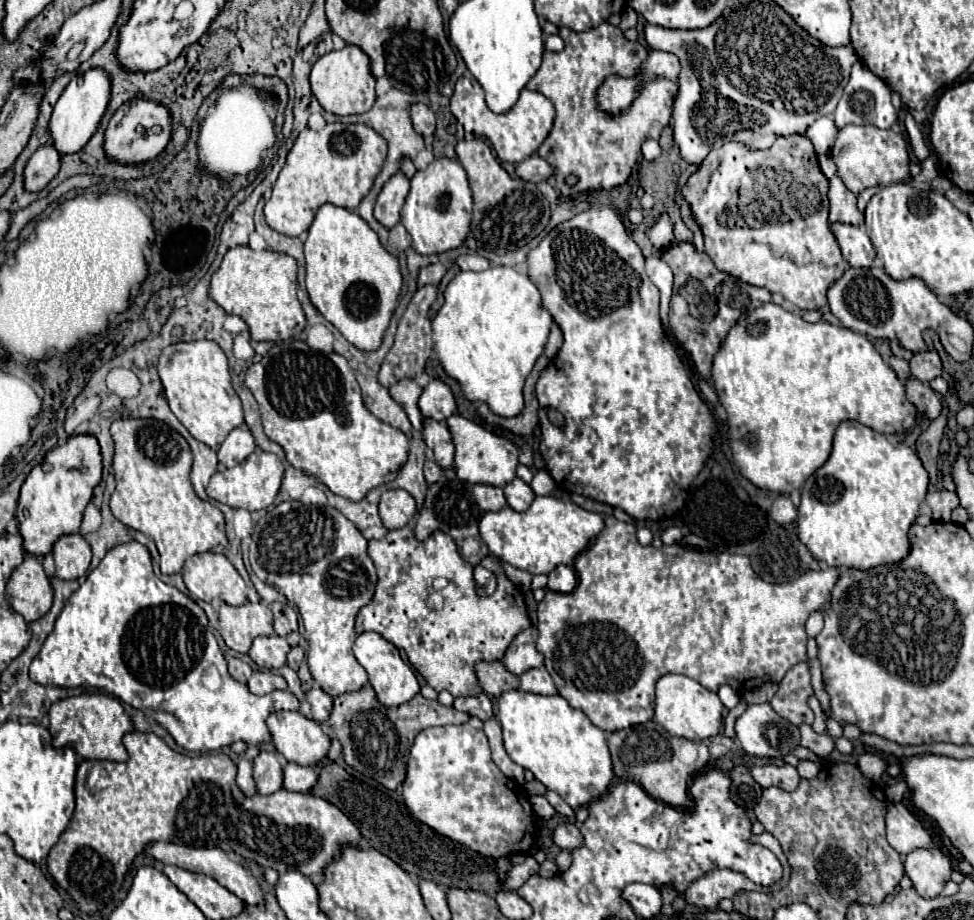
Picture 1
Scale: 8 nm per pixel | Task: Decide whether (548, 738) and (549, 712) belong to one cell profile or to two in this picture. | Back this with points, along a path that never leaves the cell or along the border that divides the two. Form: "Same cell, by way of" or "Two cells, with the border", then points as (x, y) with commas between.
Same cell, by way of (546, 726)

